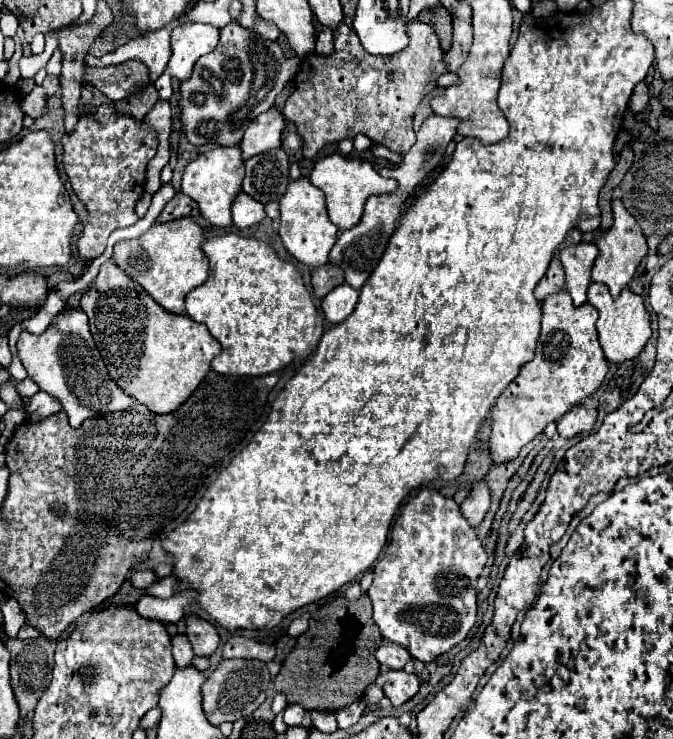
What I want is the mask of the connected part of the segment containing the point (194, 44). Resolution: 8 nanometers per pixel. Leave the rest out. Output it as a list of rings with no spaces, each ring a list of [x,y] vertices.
[[[204,23],[182,25],[172,31],[172,59],[168,61],[164,73],[154,81],[160,99],[172,97],[172,79],[186,79],[192,73],[192,65],[206,53],[210,53],[218,43],[218,29]]]

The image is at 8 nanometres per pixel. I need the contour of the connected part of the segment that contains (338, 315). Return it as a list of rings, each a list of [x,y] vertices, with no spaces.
[[[342,283],[336,289],[332,289],[326,299],[322,299],[322,311],[332,325],[338,325],[354,311],[356,301],[358,291],[352,289],[348,283]]]

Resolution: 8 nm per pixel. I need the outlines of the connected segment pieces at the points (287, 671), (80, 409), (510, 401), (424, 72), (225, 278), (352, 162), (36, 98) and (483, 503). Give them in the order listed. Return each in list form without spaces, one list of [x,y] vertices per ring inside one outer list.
[[[362,595],[358,601],[346,601],[344,597],[336,597],[312,615],[308,631],[298,637],[294,649],[282,661],[280,673],[274,679],[274,691],[286,695],[288,703],[298,703],[306,711],[338,711],[350,703],[356,703],[362,699],[366,687],[372,685],[378,677],[380,663],[376,661],[374,653],[380,643],[382,635],[378,625],[372,621],[372,603],[368,601],[368,597]]]
[[[70,309],[66,317],[56,317],[56,321],[42,335],[22,333],[16,347],[28,377],[40,387],[40,391],[60,401],[72,427],[82,425],[90,417],[126,411],[136,403],[128,393],[114,385],[114,379],[108,375],[108,369],[92,341],[88,317],[82,309]]]
[[[566,291],[542,301],[542,333],[536,357],[522,365],[518,377],[506,387],[492,409],[494,423],[488,443],[494,461],[518,457],[520,449],[542,433],[548,423],[558,421],[564,413],[600,389],[608,373],[608,361],[598,343],[596,319],[598,311],[590,303],[576,307]]]
[[[412,21],[408,33],[410,45],[406,49],[392,57],[374,57],[364,51],[358,35],[342,23],[334,31],[334,53],[330,57],[310,55],[302,61],[294,79],[296,91],[288,97],[284,115],[296,125],[306,159],[312,159],[328,143],[354,139],[358,133],[392,151],[406,153],[414,145],[414,113],[420,101],[436,89],[436,79],[448,69],[440,41],[430,25]]]
[[[238,233],[212,237],[202,249],[210,261],[210,273],[206,283],[186,295],[186,313],[204,323],[222,345],[222,353],[212,359],[212,369],[222,375],[266,375],[294,359],[304,359],[320,341],[324,319],[306,291],[300,271],[282,261],[268,243]]]
[[[334,153],[330,157],[320,159],[310,173],[310,183],[314,187],[318,187],[320,191],[324,191],[328,217],[340,231],[350,229],[360,221],[364,205],[366,205],[370,195],[374,195],[374,193],[394,193],[394,189],[398,187],[398,183],[394,179],[380,177],[378,171],[368,161],[344,157],[340,153]]]
[[[36,85],[26,97],[22,97],[22,109],[26,115],[38,119],[46,113],[46,107],[48,107],[48,101],[46,101],[46,91],[44,87]]]
[[[484,481],[474,483],[474,489],[472,489],[470,495],[466,497],[466,501],[460,505],[462,515],[464,515],[464,517],[470,521],[470,525],[474,525],[474,527],[484,519],[488,507],[490,507],[490,493],[488,493],[488,487],[486,487]]]

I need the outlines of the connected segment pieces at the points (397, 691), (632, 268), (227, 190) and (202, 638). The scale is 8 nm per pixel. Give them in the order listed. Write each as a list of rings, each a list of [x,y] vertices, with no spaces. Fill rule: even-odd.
[[[388,671],[388,679],[386,679],[386,697],[392,701],[394,707],[400,707],[402,703],[406,703],[410,697],[414,697],[420,689],[420,679],[414,673],[406,673],[406,671]]]
[[[614,199],[612,207],[614,207],[614,225],[610,227],[610,231],[606,235],[602,235],[596,241],[596,245],[600,249],[600,255],[598,255],[598,259],[594,263],[594,269],[592,269],[592,281],[594,283],[604,283],[610,289],[610,295],[616,299],[620,295],[620,291],[626,289],[628,283],[632,281],[640,261],[648,253],[648,245],[646,245],[646,237],[644,237],[640,225],[638,225],[638,221],[634,221],[634,217],[630,217],[630,213],[622,205],[622,201]]]
[[[216,147],[188,163],[182,175],[182,193],[186,193],[198,203],[200,213],[206,217],[208,223],[212,223],[214,227],[230,227],[232,225],[230,209],[234,197],[238,197],[238,193],[242,191],[242,179],[244,159],[240,147]]]
[[[188,615],[186,619],[186,637],[192,643],[192,649],[196,655],[212,655],[218,647],[218,633],[214,625],[208,621],[202,621],[196,615]]]

